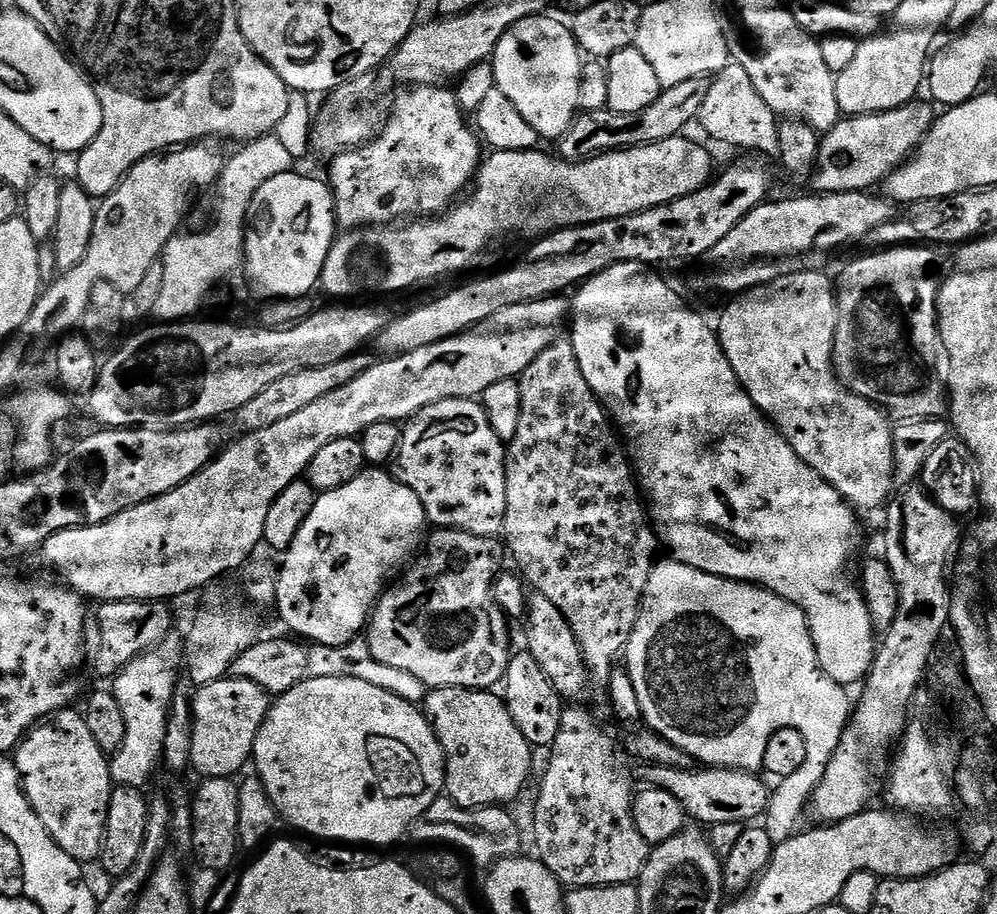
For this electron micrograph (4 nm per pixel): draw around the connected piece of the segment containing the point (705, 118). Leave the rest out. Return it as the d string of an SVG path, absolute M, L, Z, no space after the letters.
M730 62L711 81L696 120L712 139L722 144L759 150L757 152L759 155L770 156L773 160L779 157L781 152L779 119L758 94L746 70L734 62Z

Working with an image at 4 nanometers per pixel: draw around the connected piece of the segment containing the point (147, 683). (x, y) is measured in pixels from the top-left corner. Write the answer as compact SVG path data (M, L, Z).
M168 636L149 652L143 652L131 660L111 681L110 690L114 698L118 698L118 706L122 706L126 722L126 736L122 738L122 746L117 752L111 753L108 762L110 778L117 788L147 789L156 767L161 767L170 706L178 692L176 682L180 676L182 678L182 669L185 667L185 641L178 636Z

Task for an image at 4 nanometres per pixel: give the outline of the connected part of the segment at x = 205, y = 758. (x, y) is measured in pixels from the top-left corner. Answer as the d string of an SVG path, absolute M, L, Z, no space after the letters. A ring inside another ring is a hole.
M228 674L223 679L195 689L192 702L192 763L200 778L232 778L252 760L258 730L270 707L270 697L262 686Z

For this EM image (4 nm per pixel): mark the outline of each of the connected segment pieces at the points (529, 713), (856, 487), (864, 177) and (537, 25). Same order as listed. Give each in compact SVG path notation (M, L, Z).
M526 651L513 655L508 662L508 669L502 681L502 699L510 710L510 718L514 718L514 726L522 730L522 738L531 744L533 749L551 749L553 742L558 738L562 726L562 714L566 707L565 701L554 690L554 682L546 678L542 666L534 662L534 658Z
M820 270L786 274L769 284L763 284L757 288L752 288L748 292L733 295L729 299L732 301L725 306L724 313L720 316L720 328L718 324L720 345L730 362L730 366L734 370L734 374L738 378L738 382L746 390L748 397L771 420L772 425L784 435L786 442L790 442L794 454L798 454L798 458L802 458L802 462L806 462L806 466L813 468L822 479L830 482L830 486L834 486L834 490L838 490L838 494L842 494L842 498L848 501L853 508L857 510L863 510L863 508L883 509L894 492L894 473L896 467L894 466L894 450L892 449L893 425L891 423L888 424L889 417L881 409L871 404L866 398L854 394L836 378L836 372L832 369L834 330L836 329L836 293L834 291L833 277L823 276L824 274Z
M913 102L904 104L894 110L885 112L871 112L865 116L844 116L829 132L820 136L820 147L816 149L814 161L814 171L811 173L812 184L817 193L826 192L866 192L875 189L887 179L889 172L896 169L899 164L903 164L916 147L922 142L922 138L930 130L934 119L933 105Z
M548 14L531 16L522 22L512 24L502 34L496 51L490 57L492 73L496 79L496 87L514 102L518 114L545 141L559 141L578 115L580 108L580 73L582 71L582 53L579 44L572 37L571 27L560 20L551 20Z

